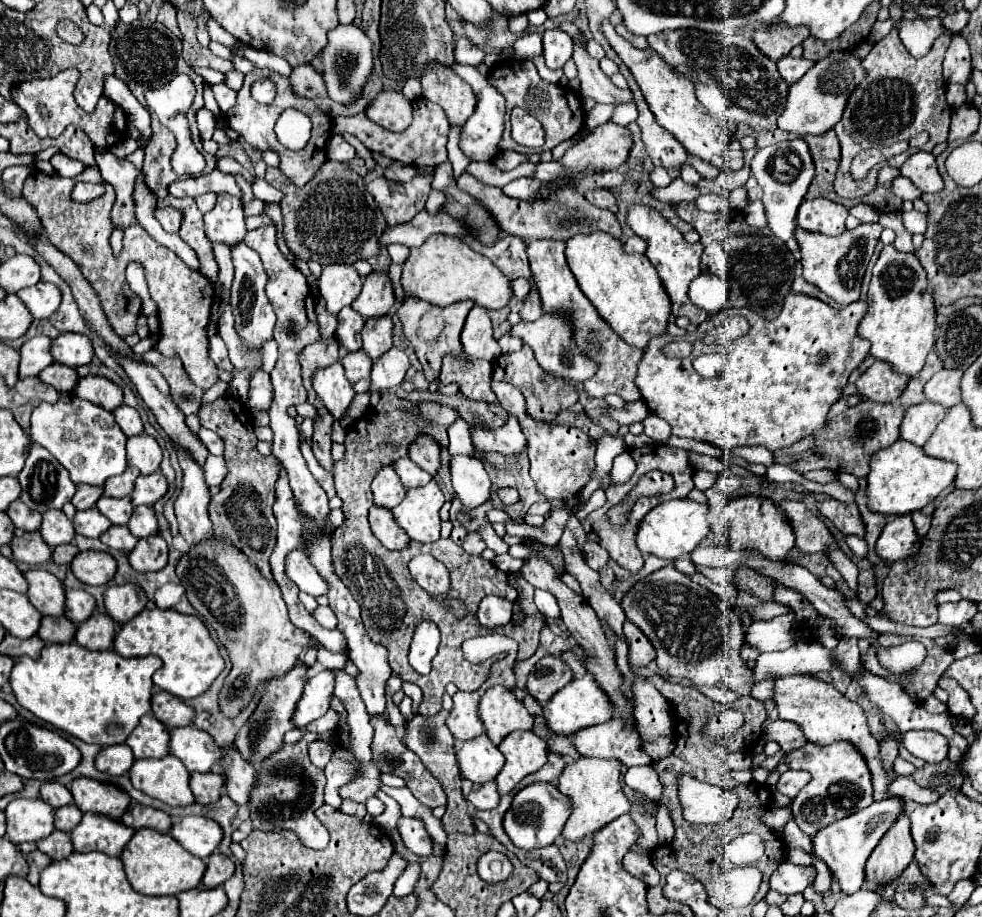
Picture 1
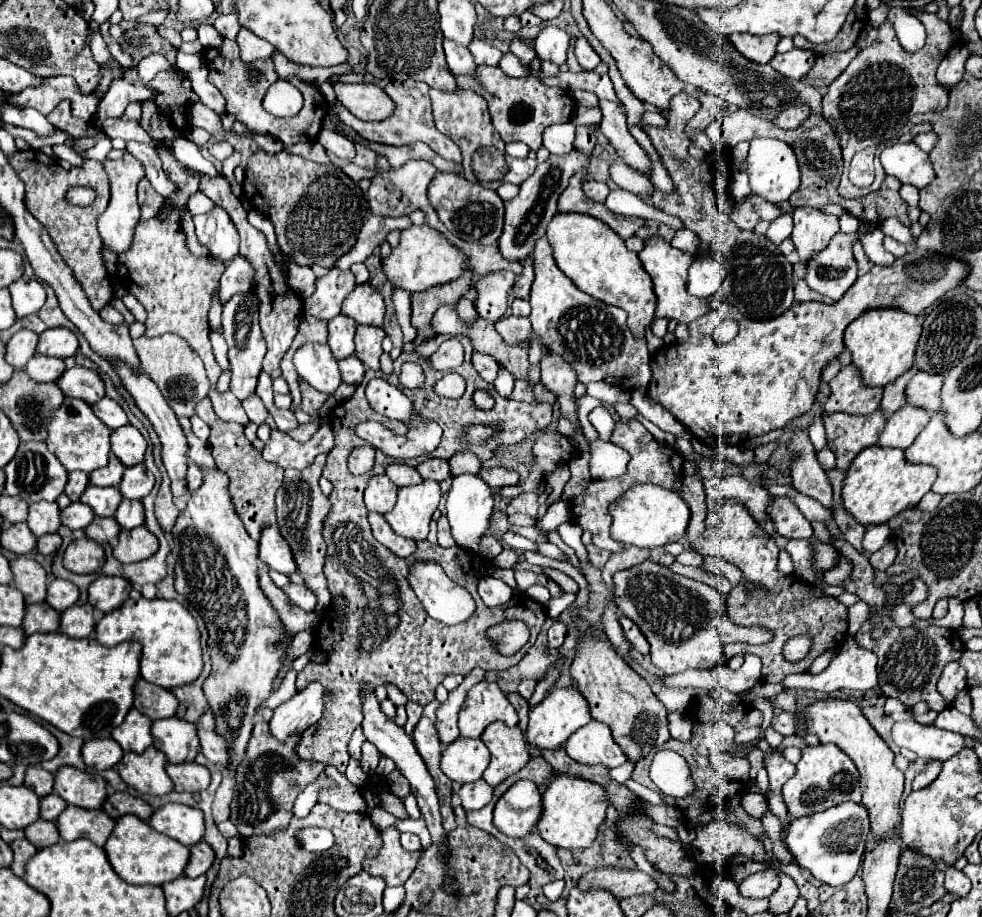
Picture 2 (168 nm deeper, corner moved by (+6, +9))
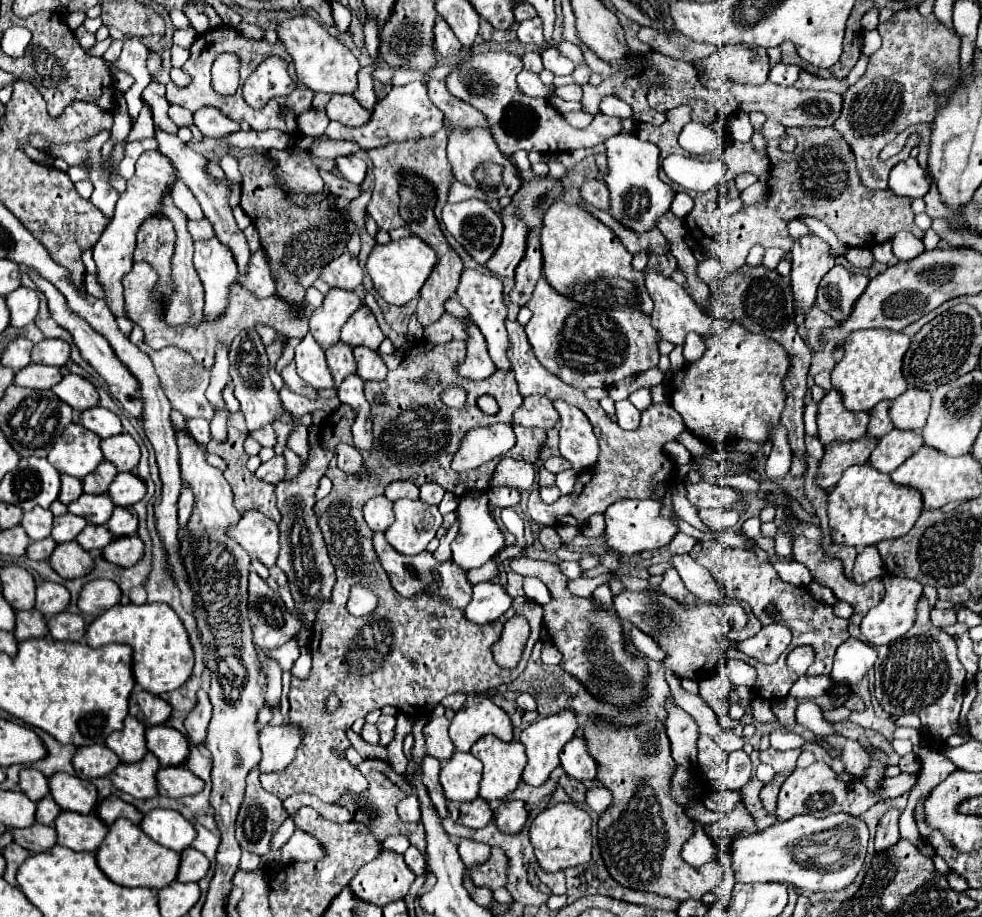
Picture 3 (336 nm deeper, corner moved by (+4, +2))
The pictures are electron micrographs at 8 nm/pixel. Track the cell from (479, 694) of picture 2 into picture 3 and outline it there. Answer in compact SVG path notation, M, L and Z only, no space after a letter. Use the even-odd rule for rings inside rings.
M473 695L455 713L449 727L449 737L453 739L457 751L469 751L477 739L489 733L497 735L503 741L511 741L511 717L501 707L497 707L489 697Z

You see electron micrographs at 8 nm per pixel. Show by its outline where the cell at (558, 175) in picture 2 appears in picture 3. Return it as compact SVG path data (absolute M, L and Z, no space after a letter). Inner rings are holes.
M549 175L543 177L533 177L531 181L525 181L521 189L511 197L511 203L501 209L501 221L503 221L503 241L495 255L485 263L491 273L503 275L503 277L513 277L515 267L519 265L519 259L523 259L523 251L527 251L527 231L541 231L543 229L543 215L547 213L547 207L551 203L563 199L563 187L559 179L553 179Z

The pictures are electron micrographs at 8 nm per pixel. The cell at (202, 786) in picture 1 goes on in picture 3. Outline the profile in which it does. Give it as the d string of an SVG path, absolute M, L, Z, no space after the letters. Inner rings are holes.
M183 765L159 769L157 783L159 783L159 795L167 795L173 799L195 795L205 787L205 781Z

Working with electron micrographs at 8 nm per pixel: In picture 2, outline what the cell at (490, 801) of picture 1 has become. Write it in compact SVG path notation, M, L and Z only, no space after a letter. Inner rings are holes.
M477 780L473 784L461 786L461 790L457 794L461 798L461 806L469 812L469 810L479 810L479 808L487 806L491 802L493 788L489 788L489 784L485 784L485 780Z

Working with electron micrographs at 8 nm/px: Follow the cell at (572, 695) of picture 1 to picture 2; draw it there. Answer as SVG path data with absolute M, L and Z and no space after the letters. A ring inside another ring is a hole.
M557 688L557 692L551 692L545 696L543 702L539 702L529 712L529 724L525 742L533 750L533 754L541 754L541 750L557 750L577 728L591 722L589 716L589 704L585 704L585 698L577 688Z

